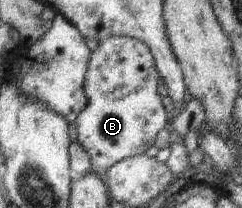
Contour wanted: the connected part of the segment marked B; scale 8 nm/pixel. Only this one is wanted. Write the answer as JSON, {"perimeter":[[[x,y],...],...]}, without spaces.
{"perimeter":[[[110,37],[99,43],[98,48],[92,53],[85,86],[89,101],[77,118],[76,129],[78,142],[91,157],[93,171],[100,176],[105,178],[112,166],[127,158],[144,155],[148,148],[154,146],[160,132],[168,126],[169,118],[166,116],[166,108],[158,90],[161,78],[155,56],[150,47],[140,39]]]}

